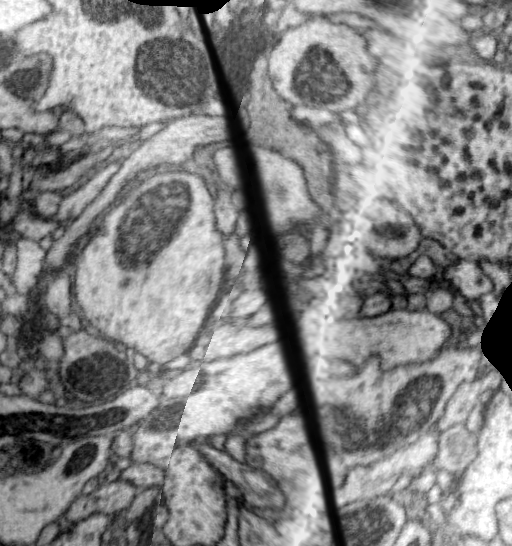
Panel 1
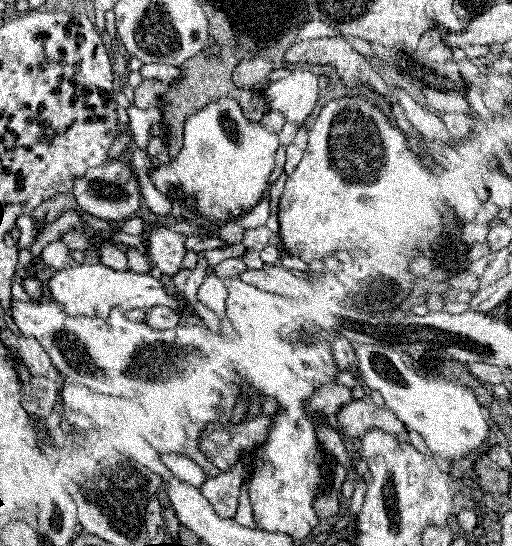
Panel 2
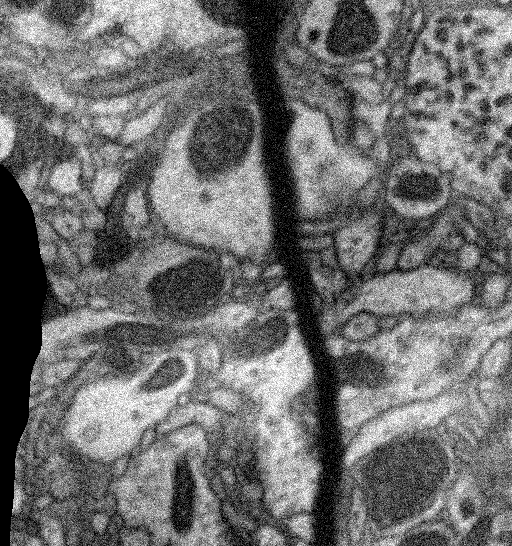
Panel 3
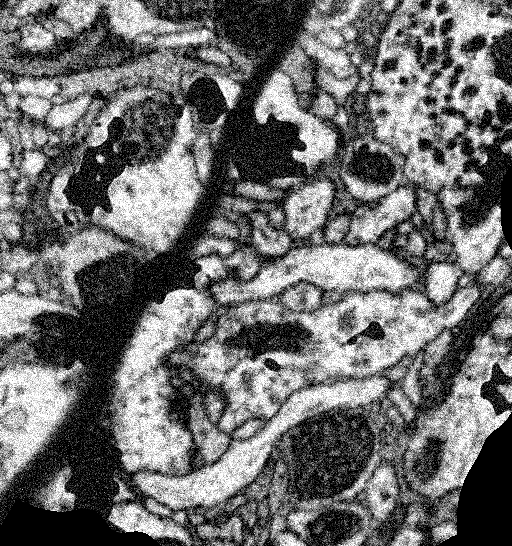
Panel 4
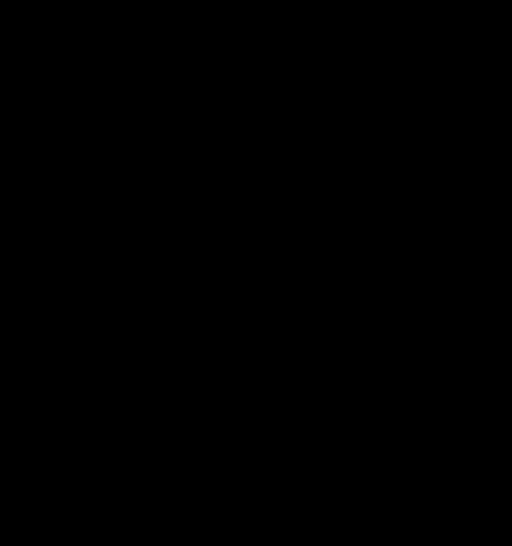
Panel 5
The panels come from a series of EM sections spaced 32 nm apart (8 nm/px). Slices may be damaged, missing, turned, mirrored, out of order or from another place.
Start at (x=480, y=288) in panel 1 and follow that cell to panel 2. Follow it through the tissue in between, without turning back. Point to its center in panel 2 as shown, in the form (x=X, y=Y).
(x=28, y=228)

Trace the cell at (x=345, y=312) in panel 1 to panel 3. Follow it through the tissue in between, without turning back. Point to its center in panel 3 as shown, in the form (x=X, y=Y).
(x=388, y=259)

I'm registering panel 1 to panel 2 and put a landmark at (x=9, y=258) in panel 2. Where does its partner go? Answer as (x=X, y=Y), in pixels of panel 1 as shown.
(x=486, y=304)

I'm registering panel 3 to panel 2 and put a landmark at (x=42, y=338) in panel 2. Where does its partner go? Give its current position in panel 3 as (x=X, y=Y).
(x=487, y=341)

